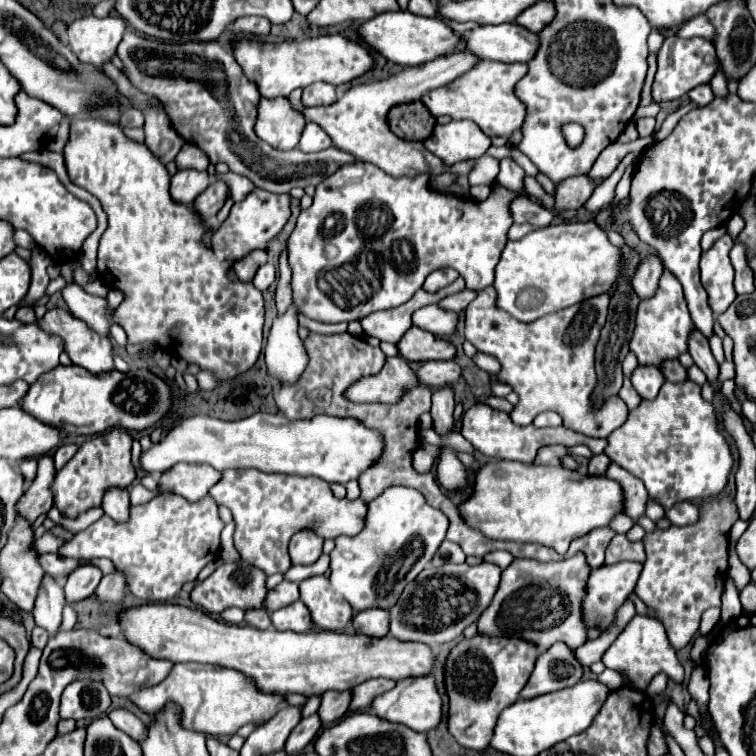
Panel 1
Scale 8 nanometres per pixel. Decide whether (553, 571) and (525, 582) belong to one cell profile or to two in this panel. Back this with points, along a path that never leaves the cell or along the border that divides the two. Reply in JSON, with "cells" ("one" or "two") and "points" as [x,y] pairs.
{"cells":"one","points":[[539,573]]}

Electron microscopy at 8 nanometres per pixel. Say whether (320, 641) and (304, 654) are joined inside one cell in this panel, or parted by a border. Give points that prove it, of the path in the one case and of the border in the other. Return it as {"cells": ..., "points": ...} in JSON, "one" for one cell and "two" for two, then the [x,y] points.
{"cells":"one","points":[[309,646]]}

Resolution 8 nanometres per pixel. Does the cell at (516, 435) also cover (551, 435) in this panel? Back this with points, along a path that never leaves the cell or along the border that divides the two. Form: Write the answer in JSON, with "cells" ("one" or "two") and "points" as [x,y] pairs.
{"cells":"one","points":[[534,435]]}

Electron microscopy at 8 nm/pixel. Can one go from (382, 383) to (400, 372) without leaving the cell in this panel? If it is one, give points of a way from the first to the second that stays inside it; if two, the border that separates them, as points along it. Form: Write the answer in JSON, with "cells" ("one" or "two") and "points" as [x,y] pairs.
{"cells":"one","points":[[392,381]]}

